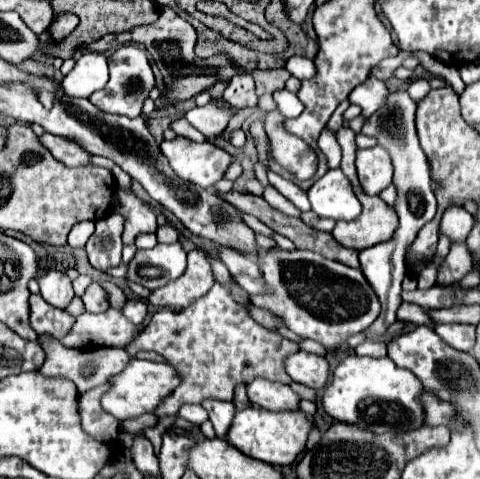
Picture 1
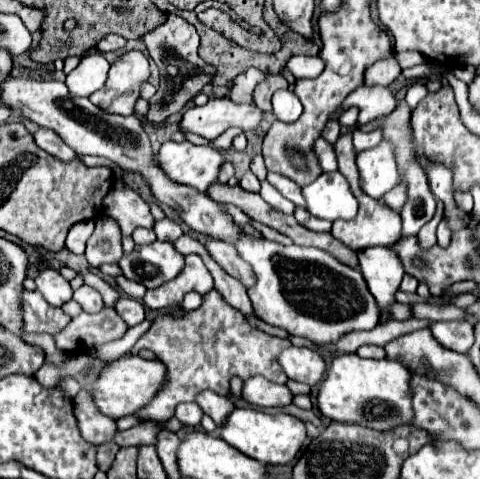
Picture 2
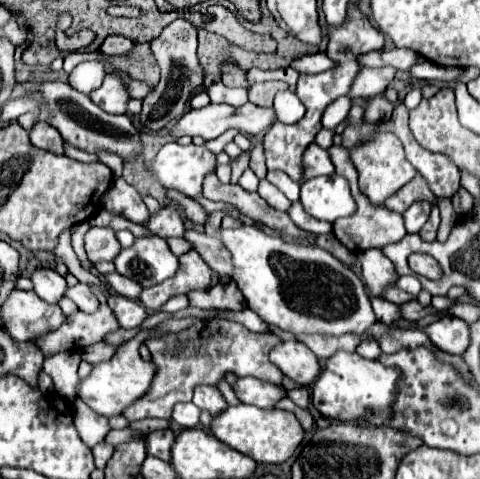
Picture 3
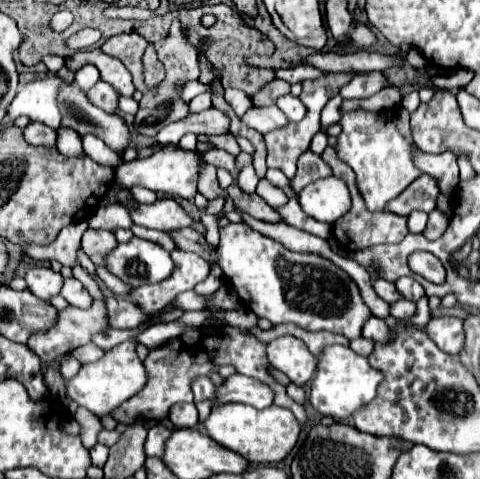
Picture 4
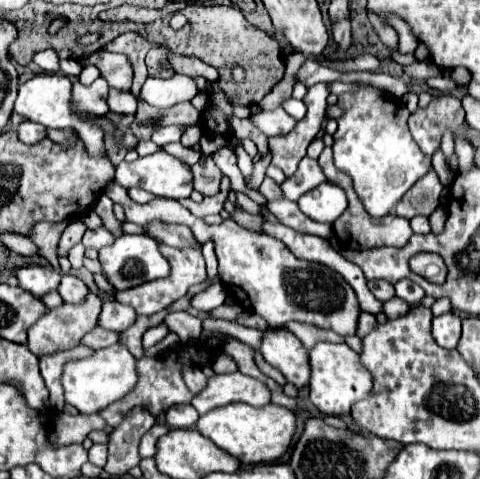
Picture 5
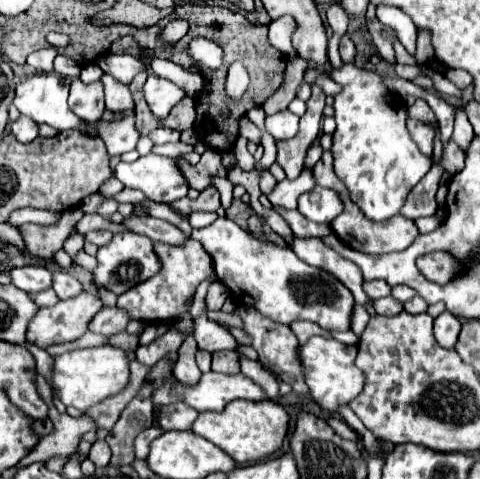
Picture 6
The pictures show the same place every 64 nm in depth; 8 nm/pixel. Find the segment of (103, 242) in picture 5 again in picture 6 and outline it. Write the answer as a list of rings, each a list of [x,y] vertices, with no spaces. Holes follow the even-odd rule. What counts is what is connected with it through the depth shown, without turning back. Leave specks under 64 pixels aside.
[[[98,230],[98,232],[88,232],[86,234],[86,240],[94,242],[96,246],[104,246],[112,240],[112,232],[110,230]]]

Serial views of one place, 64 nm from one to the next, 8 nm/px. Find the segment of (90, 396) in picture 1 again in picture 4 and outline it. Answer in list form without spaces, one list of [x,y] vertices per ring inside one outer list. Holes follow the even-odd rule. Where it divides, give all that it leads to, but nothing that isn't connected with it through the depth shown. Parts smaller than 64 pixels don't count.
[[[78,408],[74,414],[74,420],[82,426],[82,444],[96,444],[96,436],[102,430],[100,426],[100,418],[96,418],[92,412],[88,412],[86,408]]]

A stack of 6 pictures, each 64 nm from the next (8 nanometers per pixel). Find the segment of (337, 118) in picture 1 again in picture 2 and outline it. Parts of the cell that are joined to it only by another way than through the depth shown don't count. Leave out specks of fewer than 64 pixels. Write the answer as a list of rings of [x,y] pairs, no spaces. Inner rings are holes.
[[[328,122],[322,130],[322,138],[328,140],[328,144],[334,144],[340,136],[340,124],[338,122]]]

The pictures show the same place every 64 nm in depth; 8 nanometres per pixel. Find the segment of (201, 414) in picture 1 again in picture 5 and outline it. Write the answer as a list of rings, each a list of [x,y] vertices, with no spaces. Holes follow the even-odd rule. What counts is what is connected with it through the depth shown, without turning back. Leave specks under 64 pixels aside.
[[[176,404],[176,406],[170,406],[164,416],[166,416],[168,428],[192,428],[200,414],[192,404]]]

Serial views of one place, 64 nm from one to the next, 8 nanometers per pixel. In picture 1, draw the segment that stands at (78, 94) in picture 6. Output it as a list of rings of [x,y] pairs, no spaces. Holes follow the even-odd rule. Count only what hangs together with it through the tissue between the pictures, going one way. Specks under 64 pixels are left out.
[[[124,44],[124,46],[116,48],[116,52],[108,58],[108,64],[110,64],[110,80],[102,90],[98,90],[90,96],[90,102],[96,108],[100,108],[102,112],[122,114],[128,118],[140,116],[142,102],[148,98],[148,92],[154,88],[154,74],[152,74],[146,54],[136,46]]]

